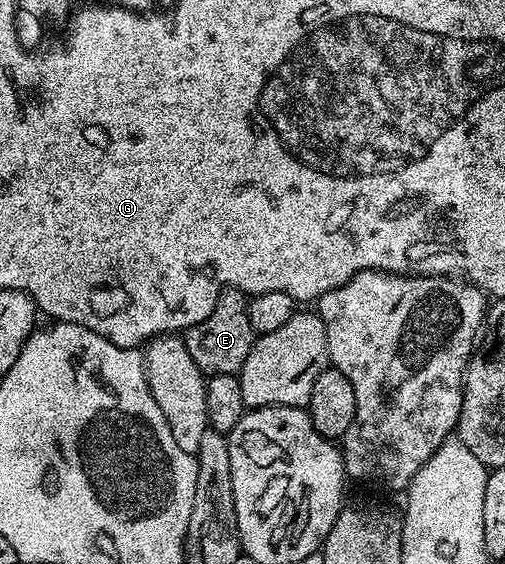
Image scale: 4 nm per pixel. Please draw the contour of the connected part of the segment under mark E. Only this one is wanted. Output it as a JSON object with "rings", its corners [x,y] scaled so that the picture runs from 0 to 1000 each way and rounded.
{"rings":[[[444,511],[426,523],[420,551],[408,567],[374,578],[360,592],[368,624],[376,624],[376,638],[406,667],[422,663],[473,665],[483,649],[487,631],[495,631],[503,594],[495,582],[491,559],[491,528],[481,514]]]}

